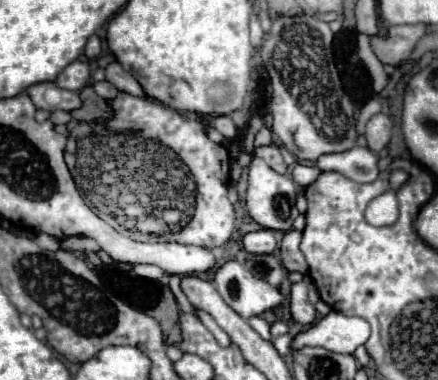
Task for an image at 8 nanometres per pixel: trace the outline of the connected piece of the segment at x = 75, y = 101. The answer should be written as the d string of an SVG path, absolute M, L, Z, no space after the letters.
M42 82L42 84L34 84L28 88L28 96L32 98L36 108L44 108L44 110L76 110L82 106L82 100L78 96L78 92L70 92L70 90L62 90L58 86L54 86L54 82Z

